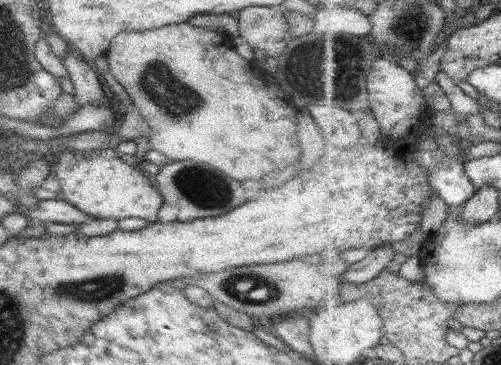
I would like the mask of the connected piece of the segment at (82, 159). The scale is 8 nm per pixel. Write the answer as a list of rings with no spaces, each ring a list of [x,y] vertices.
[[[112,148],[84,151],[61,150],[57,154],[54,177],[60,185],[62,199],[90,217],[124,219],[139,217],[148,223],[156,220],[156,211],[163,203],[162,196],[148,181],[139,166],[128,165]]]

